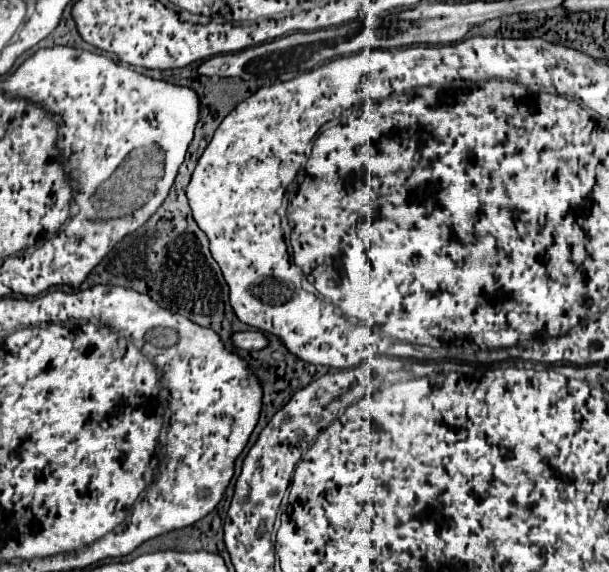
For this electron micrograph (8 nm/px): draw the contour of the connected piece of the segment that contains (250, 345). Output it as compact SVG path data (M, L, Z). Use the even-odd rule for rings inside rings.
M235 332L231 340L239 350L261 350L267 344L267 338L261 332Z

